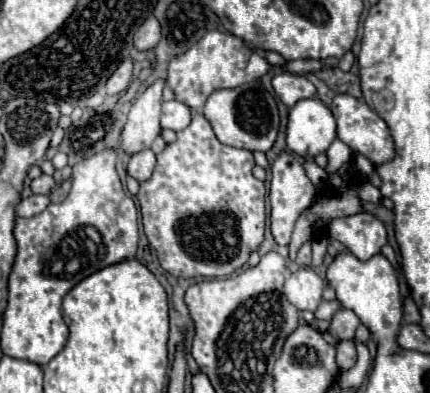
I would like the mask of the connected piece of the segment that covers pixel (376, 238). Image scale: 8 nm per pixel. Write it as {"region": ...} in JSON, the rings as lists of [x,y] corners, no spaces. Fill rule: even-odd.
{"region":[[[371,213],[333,219],[329,225],[329,237],[341,241],[361,261],[369,261],[387,243],[383,223]]]}

